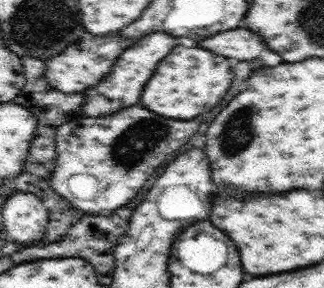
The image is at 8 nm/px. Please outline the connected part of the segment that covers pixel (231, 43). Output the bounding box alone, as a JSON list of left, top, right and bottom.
[200,29,266,61]

